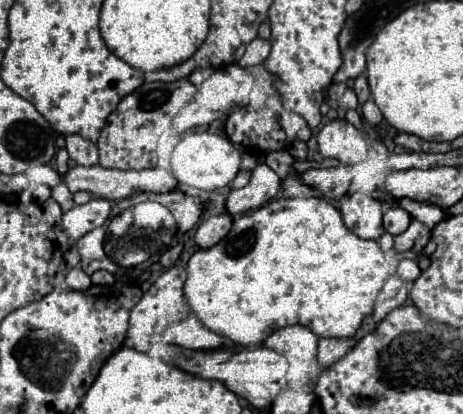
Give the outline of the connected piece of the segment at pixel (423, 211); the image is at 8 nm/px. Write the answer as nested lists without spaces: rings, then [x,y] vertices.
[[[403,199],[403,203],[397,203],[397,205],[403,207],[413,219],[427,225],[429,229],[435,227],[435,223],[439,223],[439,219],[445,217],[445,211],[431,203],[411,203],[411,199]]]

